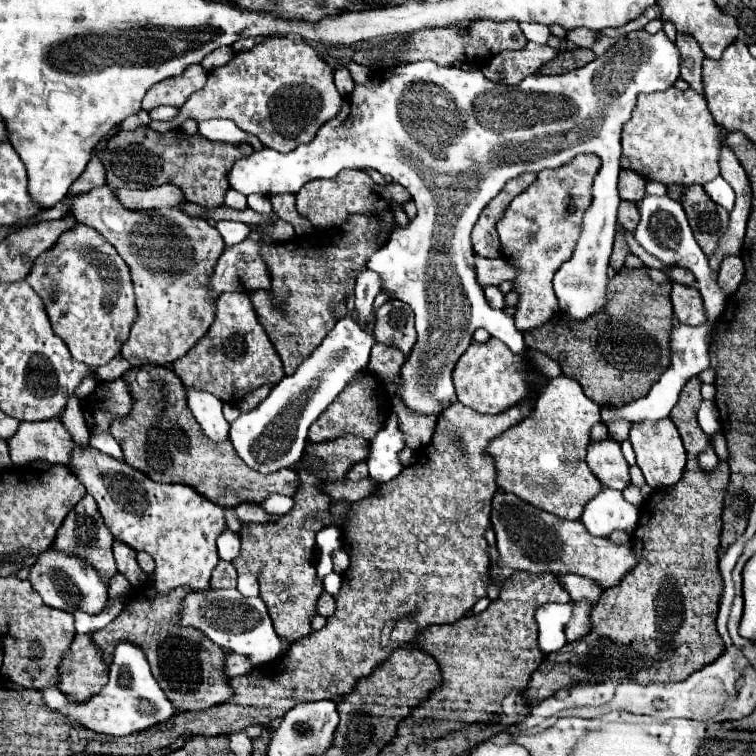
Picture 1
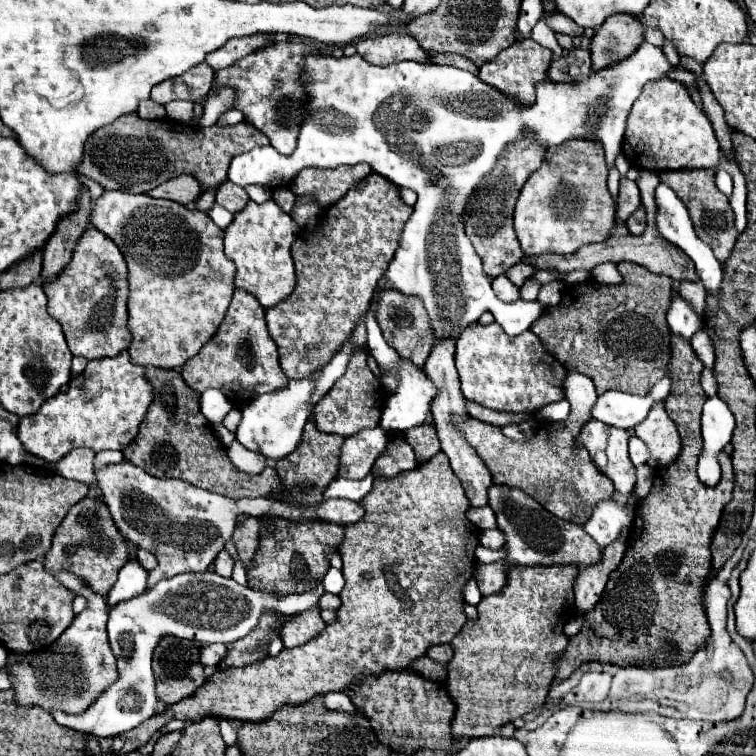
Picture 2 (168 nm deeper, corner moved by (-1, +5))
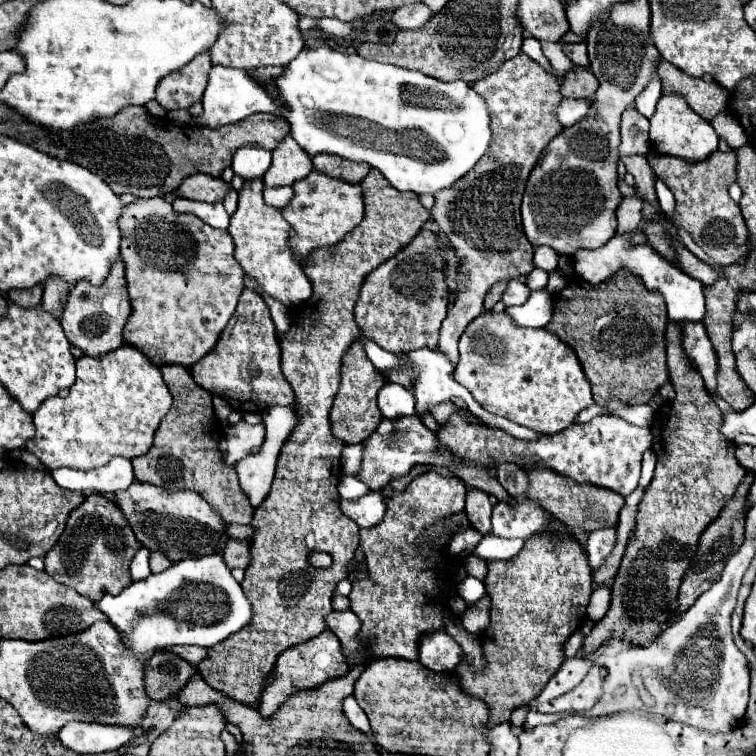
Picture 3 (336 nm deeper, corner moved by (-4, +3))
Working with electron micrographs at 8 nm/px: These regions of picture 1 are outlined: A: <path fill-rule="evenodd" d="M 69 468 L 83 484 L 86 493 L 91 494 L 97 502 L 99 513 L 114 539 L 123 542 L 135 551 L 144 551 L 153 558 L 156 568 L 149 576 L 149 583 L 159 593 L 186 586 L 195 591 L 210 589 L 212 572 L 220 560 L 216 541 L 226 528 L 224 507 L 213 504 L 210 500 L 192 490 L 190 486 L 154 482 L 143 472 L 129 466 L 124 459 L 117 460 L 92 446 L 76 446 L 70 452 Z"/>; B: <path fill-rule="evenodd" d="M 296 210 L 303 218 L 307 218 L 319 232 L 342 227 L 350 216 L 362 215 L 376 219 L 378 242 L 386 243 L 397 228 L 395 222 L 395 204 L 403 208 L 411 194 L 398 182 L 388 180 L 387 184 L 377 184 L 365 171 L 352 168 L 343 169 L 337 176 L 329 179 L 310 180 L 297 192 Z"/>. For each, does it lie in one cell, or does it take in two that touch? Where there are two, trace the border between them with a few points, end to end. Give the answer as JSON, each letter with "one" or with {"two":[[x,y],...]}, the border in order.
{"A":"one","B":"one"}

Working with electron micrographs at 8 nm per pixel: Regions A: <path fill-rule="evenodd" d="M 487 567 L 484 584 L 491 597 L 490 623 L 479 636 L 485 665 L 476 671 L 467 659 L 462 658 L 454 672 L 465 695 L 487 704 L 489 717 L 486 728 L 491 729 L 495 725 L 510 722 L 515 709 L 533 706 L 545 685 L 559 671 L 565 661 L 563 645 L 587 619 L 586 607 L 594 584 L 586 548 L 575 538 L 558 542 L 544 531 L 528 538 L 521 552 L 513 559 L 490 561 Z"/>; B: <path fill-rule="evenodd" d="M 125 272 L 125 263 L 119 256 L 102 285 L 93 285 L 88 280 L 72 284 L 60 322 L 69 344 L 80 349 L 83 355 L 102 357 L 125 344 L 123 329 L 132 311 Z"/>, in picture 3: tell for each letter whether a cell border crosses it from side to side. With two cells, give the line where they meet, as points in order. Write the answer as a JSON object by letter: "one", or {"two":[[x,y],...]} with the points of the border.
{"A":"one","B":"one"}

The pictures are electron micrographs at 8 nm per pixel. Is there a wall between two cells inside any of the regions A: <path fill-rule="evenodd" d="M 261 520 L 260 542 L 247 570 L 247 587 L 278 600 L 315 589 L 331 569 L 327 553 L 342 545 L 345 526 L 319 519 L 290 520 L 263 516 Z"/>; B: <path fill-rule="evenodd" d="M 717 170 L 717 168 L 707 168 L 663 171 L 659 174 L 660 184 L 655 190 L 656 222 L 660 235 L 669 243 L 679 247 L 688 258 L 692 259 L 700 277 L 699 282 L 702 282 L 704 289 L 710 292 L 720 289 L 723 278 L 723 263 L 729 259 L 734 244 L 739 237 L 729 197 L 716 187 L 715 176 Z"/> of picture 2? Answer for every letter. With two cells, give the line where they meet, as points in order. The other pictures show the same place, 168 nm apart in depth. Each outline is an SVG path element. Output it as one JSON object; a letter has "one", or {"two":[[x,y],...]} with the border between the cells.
{"A":"one","B":{"two":[[660,182],[673,190],[684,205],[695,234],[709,246],[722,263]]}}

